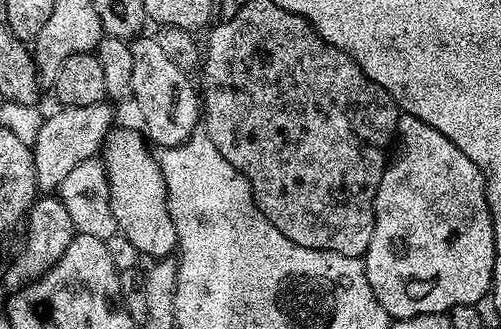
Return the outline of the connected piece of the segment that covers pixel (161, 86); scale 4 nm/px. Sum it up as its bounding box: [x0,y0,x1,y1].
[130,34,201,149]

